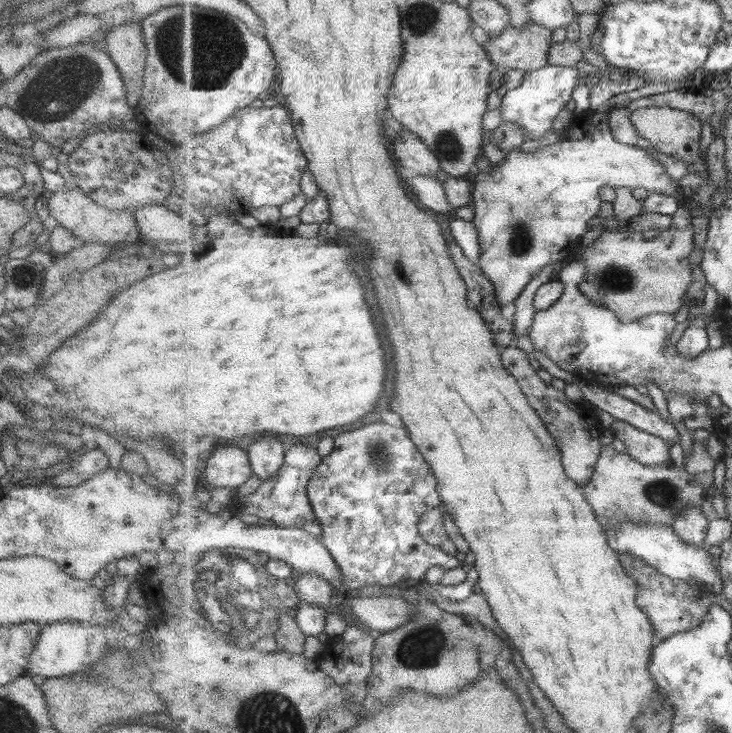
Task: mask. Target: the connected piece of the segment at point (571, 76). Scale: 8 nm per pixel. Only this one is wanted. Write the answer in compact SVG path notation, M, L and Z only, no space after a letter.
M553 66L525 72L523 83L509 90L503 104L502 121L511 121L525 129L525 140L537 140L553 130L553 122L559 112L571 102L573 92L579 84L579 66Z

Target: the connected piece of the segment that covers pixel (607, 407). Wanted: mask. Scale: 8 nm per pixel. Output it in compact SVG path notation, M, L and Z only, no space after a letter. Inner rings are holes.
M581 379L576 384L583 393L583 400L592 403L598 410L604 410L612 418L621 419L642 431L649 431L663 440L667 440L671 446L679 442L679 432L668 418L661 418L657 411L648 410L645 406L627 400L611 391L611 388L603 388L600 392L591 390L588 384Z

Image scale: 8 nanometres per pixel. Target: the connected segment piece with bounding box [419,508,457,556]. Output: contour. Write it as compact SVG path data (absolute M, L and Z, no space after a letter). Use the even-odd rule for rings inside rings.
M434 508L423 514L419 523L419 532L429 544L437 545L451 556L457 554L457 548L445 528L443 508Z

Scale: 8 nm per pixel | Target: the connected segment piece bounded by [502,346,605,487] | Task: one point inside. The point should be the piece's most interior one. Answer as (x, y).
(578, 431)

